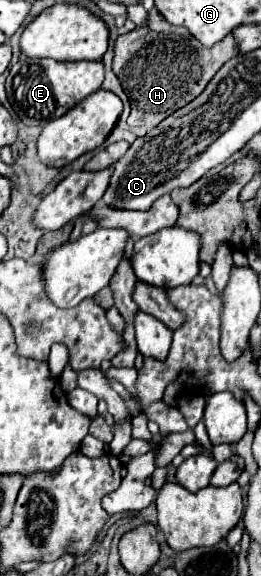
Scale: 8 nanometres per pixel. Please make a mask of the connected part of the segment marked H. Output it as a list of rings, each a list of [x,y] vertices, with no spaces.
[[[135,28],[133,32],[121,34],[115,42],[113,72],[121,80],[121,86],[131,102],[127,124],[155,128],[169,114],[195,100],[217,70],[237,54],[239,48],[233,32],[211,48],[203,46],[193,36],[183,38],[175,32],[153,32],[151,28]]]

